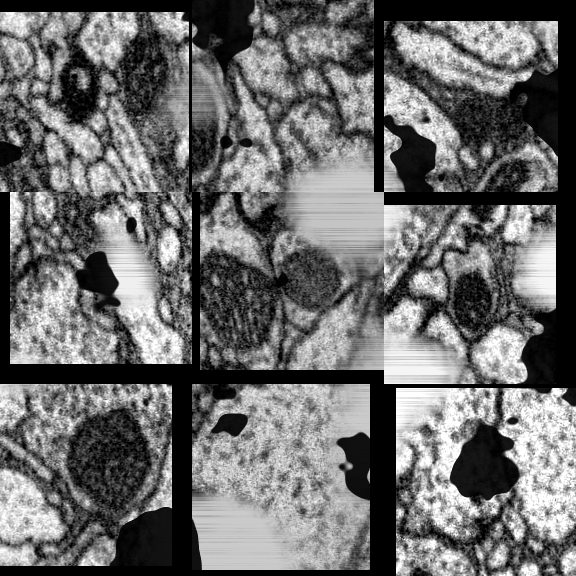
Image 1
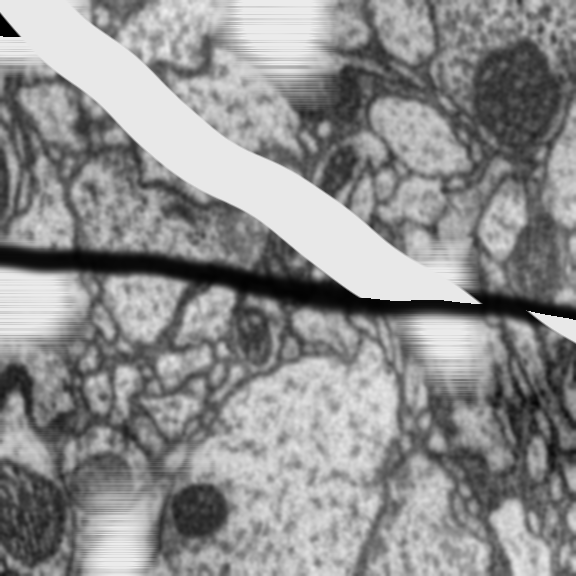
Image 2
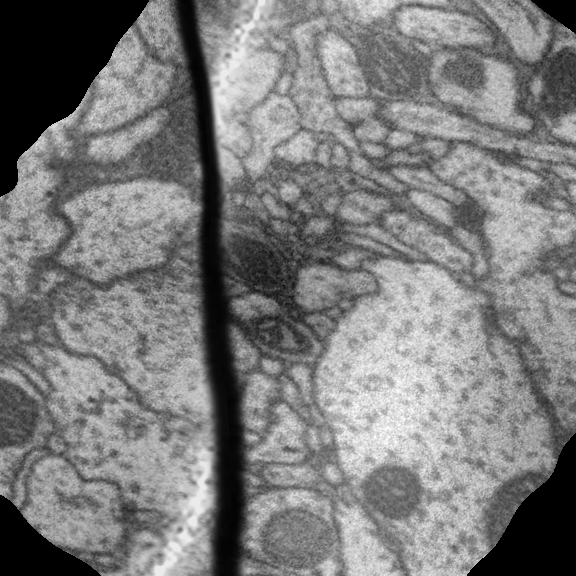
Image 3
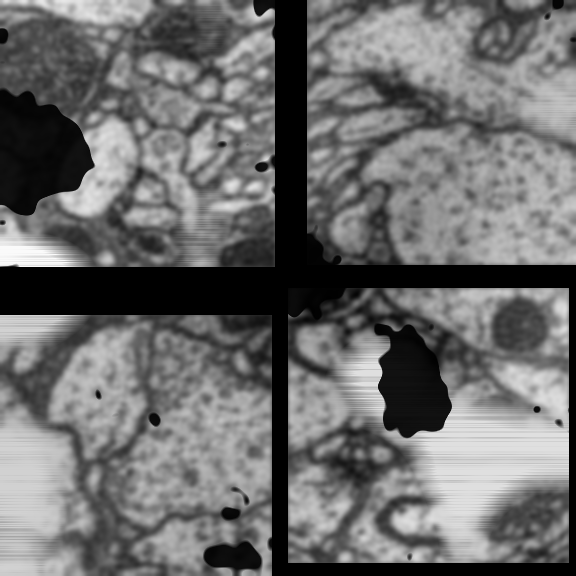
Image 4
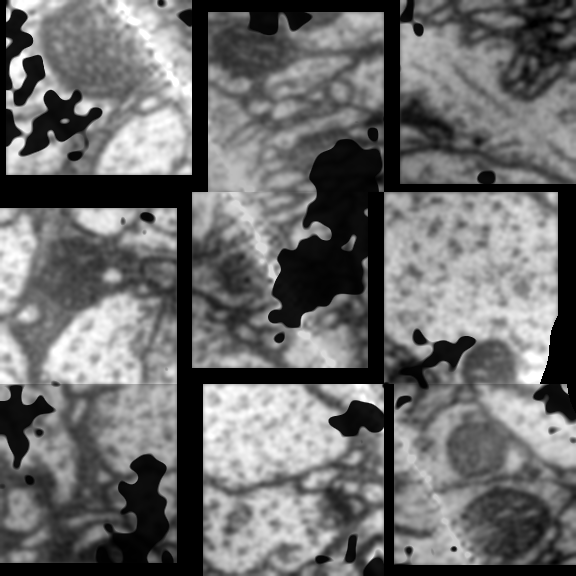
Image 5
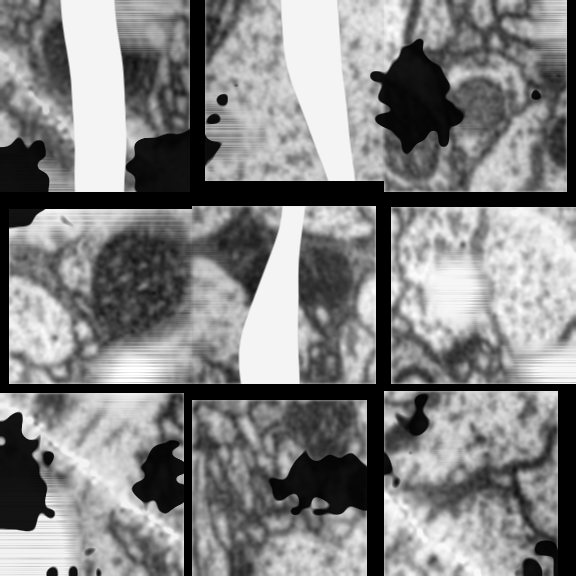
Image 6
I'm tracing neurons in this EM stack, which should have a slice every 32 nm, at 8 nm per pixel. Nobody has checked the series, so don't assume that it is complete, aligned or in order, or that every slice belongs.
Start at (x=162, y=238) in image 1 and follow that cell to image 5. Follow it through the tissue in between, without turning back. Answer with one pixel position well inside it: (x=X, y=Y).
(x=497, y=19)

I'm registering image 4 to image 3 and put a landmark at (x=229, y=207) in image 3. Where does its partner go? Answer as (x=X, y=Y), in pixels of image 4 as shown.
(x=201, y=241)

